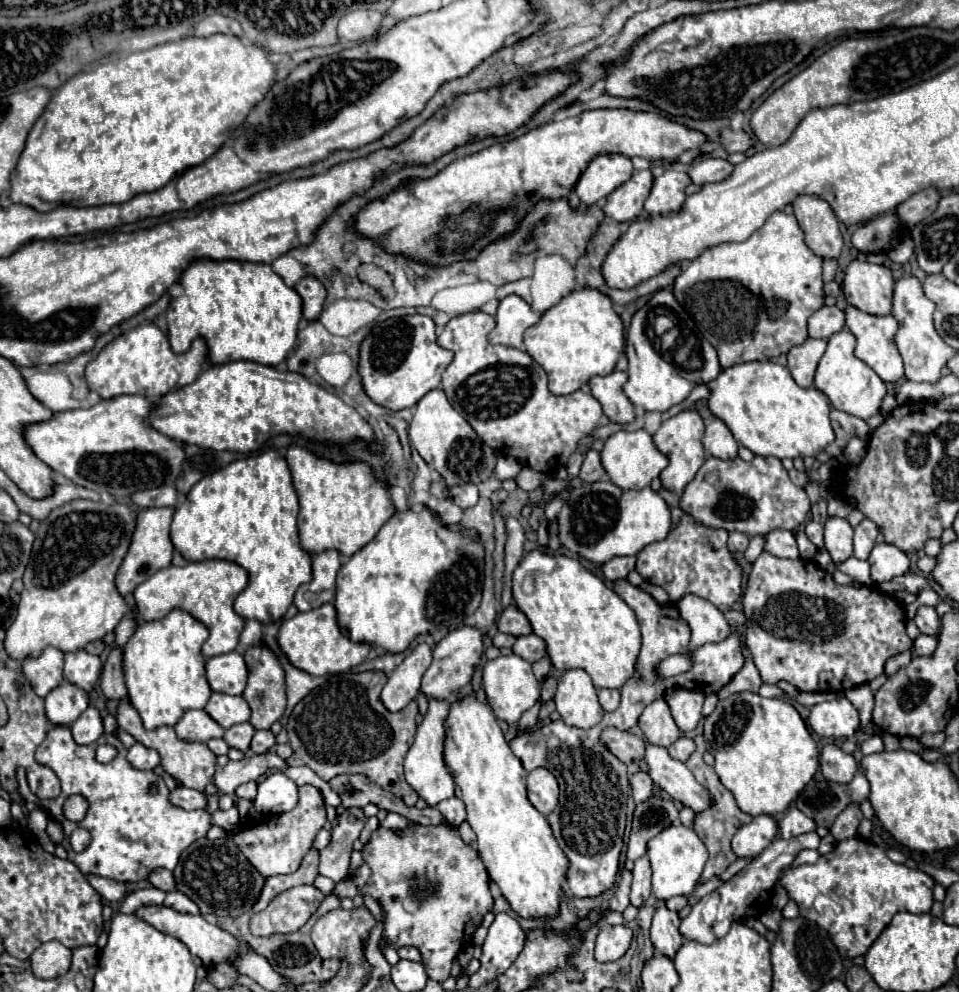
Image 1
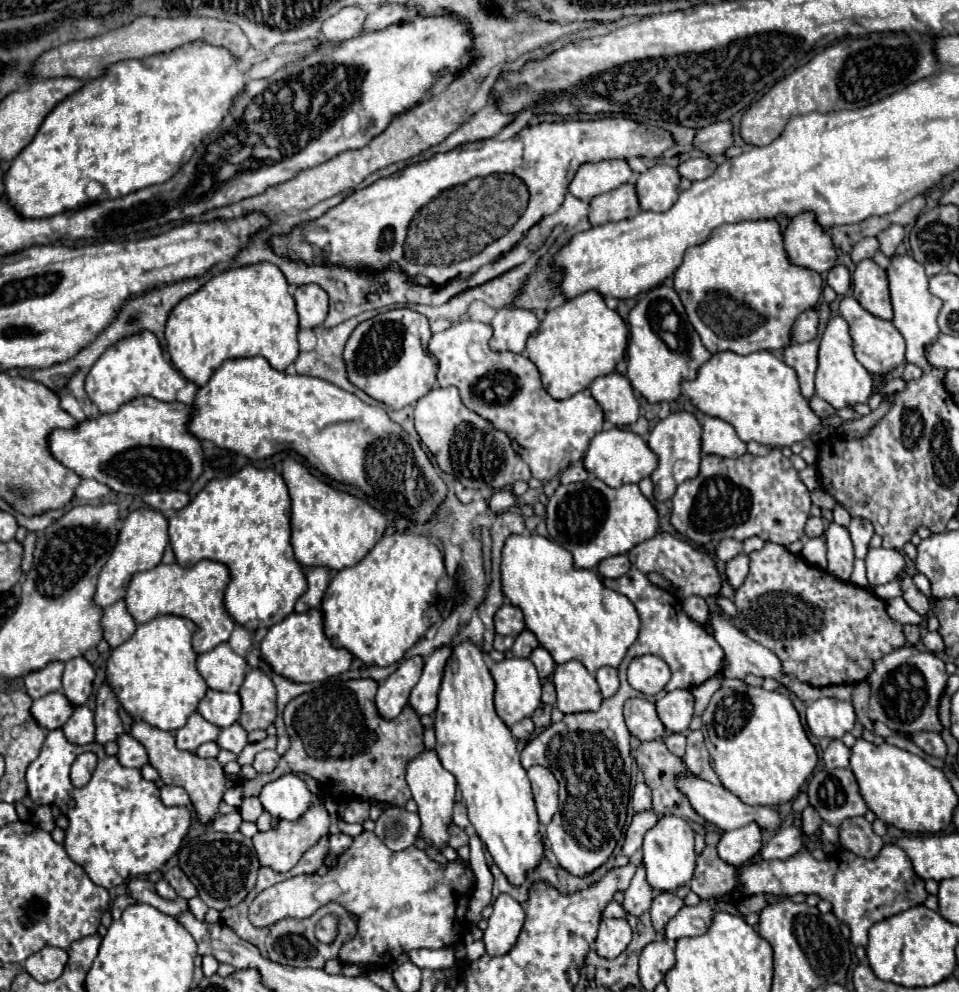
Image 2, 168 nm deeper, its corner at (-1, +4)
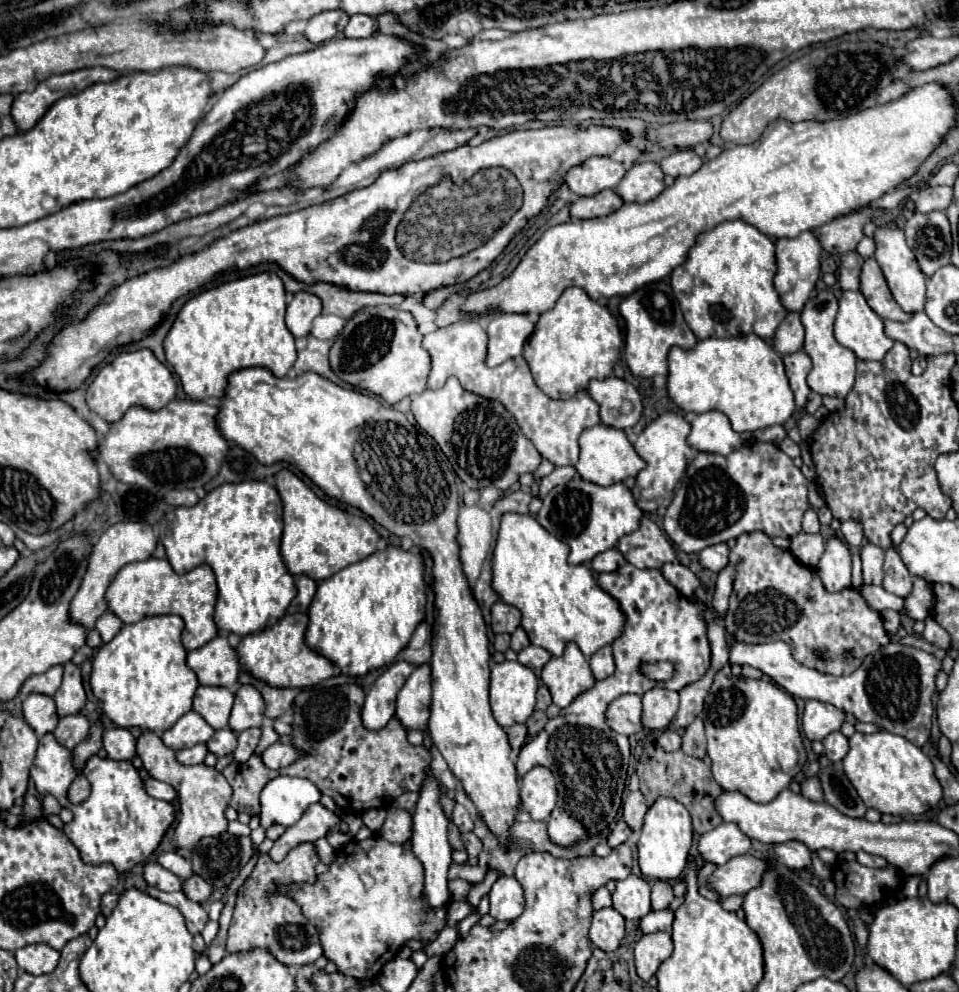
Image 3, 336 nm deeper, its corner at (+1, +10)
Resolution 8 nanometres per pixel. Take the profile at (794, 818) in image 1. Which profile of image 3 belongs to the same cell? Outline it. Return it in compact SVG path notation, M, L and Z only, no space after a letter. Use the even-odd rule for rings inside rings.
M786 841L774 845L774 857L778 863L786 865L788 869L804 869L810 867L810 851L800 841Z

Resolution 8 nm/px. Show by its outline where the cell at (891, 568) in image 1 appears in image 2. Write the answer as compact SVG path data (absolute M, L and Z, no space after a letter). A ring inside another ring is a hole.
M870 549L866 555L866 575L870 587L894 581L904 569L904 557L896 549Z

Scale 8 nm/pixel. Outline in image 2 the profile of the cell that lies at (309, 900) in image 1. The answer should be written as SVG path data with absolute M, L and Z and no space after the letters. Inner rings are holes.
M362 831L324 877L316 873L298 875L260 891L250 905L250 921L256 927L266 927L284 917L304 919L322 905L336 901L358 917L358 931L340 947L338 961L364 969L386 969L402 953L420 947L442 949L460 939L466 929L470 883L472 871L468 867L458 863L442 867L418 847L408 847L400 853L390 851L374 833Z

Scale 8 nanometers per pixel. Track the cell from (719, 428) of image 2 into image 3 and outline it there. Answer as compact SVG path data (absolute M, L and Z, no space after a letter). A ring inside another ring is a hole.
M708 411L696 415L692 421L688 443L696 451L730 455L734 449L740 449L746 443L746 435L736 433L724 413Z

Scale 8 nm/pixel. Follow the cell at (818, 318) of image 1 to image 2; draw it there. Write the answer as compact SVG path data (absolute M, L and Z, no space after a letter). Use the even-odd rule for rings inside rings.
M808 309L796 317L796 323L792 325L792 345L806 343L816 337L818 329L818 313L814 309Z

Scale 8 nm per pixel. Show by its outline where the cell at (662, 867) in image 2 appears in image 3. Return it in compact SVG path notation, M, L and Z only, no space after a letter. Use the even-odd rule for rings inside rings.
M660 797L648 809L638 839L638 863L642 875L646 879L660 879L660 881L678 879L686 869L690 847L692 847L692 821L688 809L674 799Z

